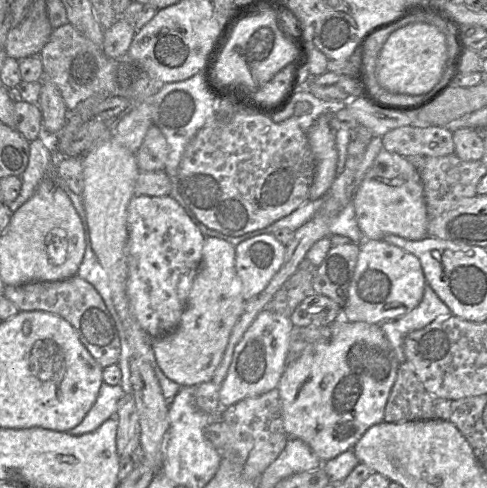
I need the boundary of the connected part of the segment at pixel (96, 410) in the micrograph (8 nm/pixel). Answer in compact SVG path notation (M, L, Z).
M102 383L97 398L83 420L74 428L66 431L71 435L82 435L96 430L104 421L115 417L118 402L125 395L119 384Z

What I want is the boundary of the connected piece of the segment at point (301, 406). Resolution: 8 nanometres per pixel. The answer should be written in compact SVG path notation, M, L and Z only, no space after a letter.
M337 318L330 327L330 339L308 345L295 360L291 360L277 386L286 433L304 441L322 463L352 450L371 426L384 421L386 403L400 365L380 324Z

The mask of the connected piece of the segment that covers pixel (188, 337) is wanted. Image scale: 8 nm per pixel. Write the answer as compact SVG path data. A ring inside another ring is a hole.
M205 237L202 260L178 325L172 331L151 339L154 357L164 375L181 387L191 387L211 380L223 359L231 332L244 305L242 283L235 267L235 246L225 240Z

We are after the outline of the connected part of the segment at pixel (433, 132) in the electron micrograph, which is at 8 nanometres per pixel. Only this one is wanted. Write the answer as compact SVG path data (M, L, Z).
M402 126L382 136L382 148L409 158L415 155L440 157L455 152L452 132L442 126Z

